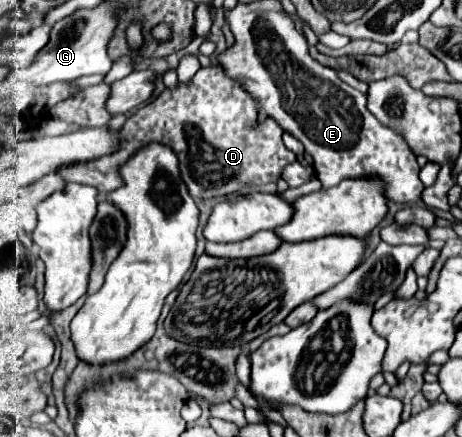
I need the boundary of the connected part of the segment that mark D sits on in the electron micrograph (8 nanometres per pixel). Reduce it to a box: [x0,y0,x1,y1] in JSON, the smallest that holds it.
[58,63,296,199]

